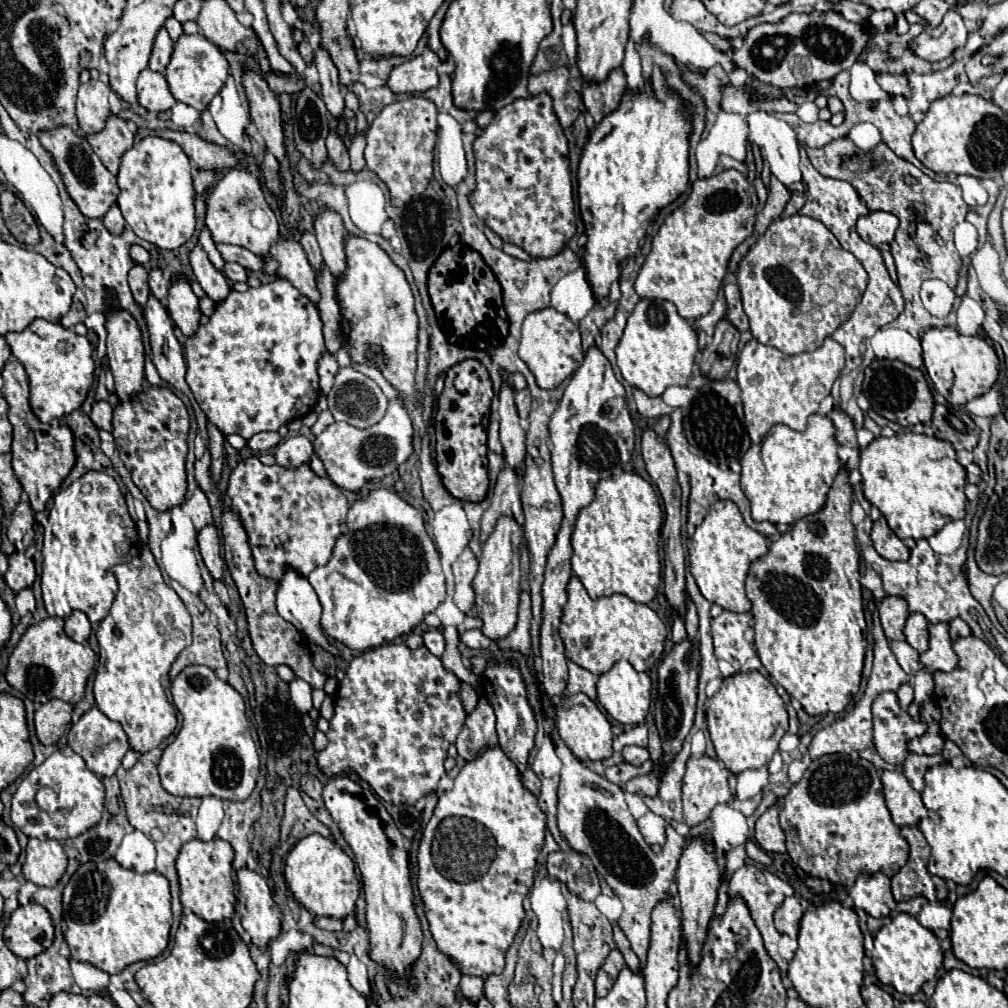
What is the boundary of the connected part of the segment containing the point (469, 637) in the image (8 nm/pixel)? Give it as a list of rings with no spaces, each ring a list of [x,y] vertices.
[[[480,629],[465,631],[460,635],[460,640],[471,649],[488,649],[492,645]]]

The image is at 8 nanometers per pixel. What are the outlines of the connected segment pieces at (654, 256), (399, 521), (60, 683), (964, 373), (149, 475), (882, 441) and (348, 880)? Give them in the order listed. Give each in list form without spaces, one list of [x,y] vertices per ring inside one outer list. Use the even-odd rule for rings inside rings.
[[[723,170],[721,174],[693,182],[689,198],[665,218],[663,226],[653,238],[651,254],[647,256],[635,280],[637,294],[641,298],[657,298],[657,300],[673,302],[677,306],[679,316],[685,320],[697,320],[705,316],[713,308],[713,302],[717,300],[717,292],[721,288],[733,250],[753,234],[755,218],[757,218],[757,196],[755,194],[757,192],[753,184],[747,180],[747,176],[743,176],[737,170]]]
[[[379,488],[367,498],[355,500],[347,514],[347,526],[349,532],[337,540],[331,560],[323,568],[315,568],[309,574],[309,582],[321,598],[321,626],[325,634],[347,648],[369,650],[407,636],[423,622],[425,614],[435,612],[435,608],[445,600],[445,576],[435,544],[425,532],[421,514],[399,498],[399,494]]]
[[[47,618],[27,628],[17,648],[13,650],[5,678],[7,682],[27,696],[31,702],[47,702],[51,698],[77,704],[85,694],[87,678],[95,666],[95,654],[89,644],[79,644],[65,634],[63,618]]]
[[[929,328],[921,336],[921,344],[924,367],[933,387],[947,398],[951,406],[963,406],[969,400],[989,392],[999,376],[997,354],[993,346],[983,338],[963,336],[953,328]]]
[[[145,388],[139,398],[131,400],[129,404],[119,404],[113,410],[113,438],[115,448],[119,450],[119,456],[125,466],[129,466],[129,472],[133,476],[135,486],[143,492],[143,496],[149,500],[149,504],[159,510],[171,510],[173,506],[179,506],[185,500],[187,482],[185,482],[185,454],[187,454],[187,432],[189,432],[189,416],[185,404],[169,390],[169,388]]]
[[[903,432],[903,434],[893,434],[889,438],[879,436],[875,438],[867,448],[861,450],[861,466],[859,472],[863,476],[863,494],[865,498],[881,510],[885,516],[889,528],[901,538],[929,538],[941,526],[945,526],[951,520],[963,518],[965,516],[965,468],[961,472],[961,464],[955,458],[953,446],[949,442],[939,440],[935,436],[925,436],[925,434],[915,434],[915,432]]]
[[[311,834],[293,846],[285,862],[285,882],[295,900],[301,902],[311,914],[345,920],[355,912],[355,904],[361,892],[361,884],[355,874],[353,860],[333,842],[319,834]]]

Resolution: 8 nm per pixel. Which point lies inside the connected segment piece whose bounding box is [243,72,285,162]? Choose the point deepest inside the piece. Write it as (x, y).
(264, 107)

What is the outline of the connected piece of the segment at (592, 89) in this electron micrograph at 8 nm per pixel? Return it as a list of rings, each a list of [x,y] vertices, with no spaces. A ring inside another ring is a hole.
[[[621,68],[613,70],[613,74],[609,74],[609,78],[605,82],[593,84],[593,86],[583,84],[583,88],[581,88],[583,104],[585,104],[587,112],[593,116],[595,124],[599,124],[613,110],[617,110],[625,92],[627,92],[627,80],[625,80],[625,74]]]

